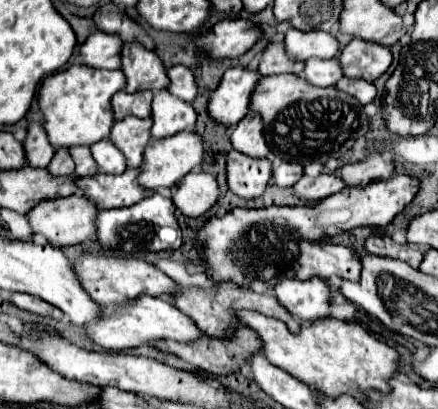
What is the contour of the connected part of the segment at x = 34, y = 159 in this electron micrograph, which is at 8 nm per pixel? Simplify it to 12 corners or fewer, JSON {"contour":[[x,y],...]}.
{"contour":[[42,121],[28,125],[26,163],[48,167],[56,149]]}

